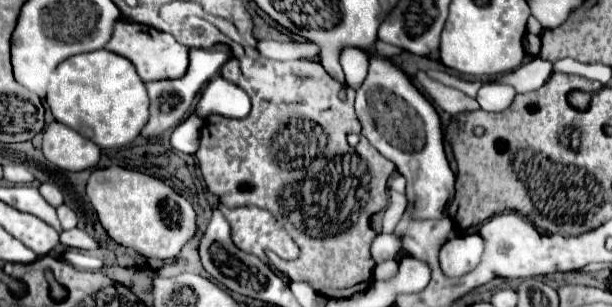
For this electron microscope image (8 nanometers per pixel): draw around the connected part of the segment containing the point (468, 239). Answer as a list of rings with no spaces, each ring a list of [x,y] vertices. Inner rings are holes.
[[[467,234],[447,240],[439,252],[439,264],[443,274],[449,278],[457,278],[471,272],[475,264],[479,264],[481,252],[483,240],[479,234]]]

